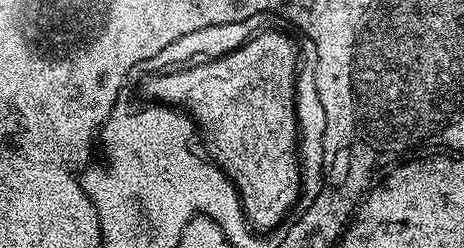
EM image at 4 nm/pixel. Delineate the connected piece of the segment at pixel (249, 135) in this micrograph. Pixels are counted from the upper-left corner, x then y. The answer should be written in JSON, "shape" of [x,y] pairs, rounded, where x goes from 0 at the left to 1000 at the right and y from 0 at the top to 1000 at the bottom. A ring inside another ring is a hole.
{"shape":[[[567,145],[567,161],[532,177],[528,202],[440,238],[440,258],[414,254],[384,282],[330,298],[323,355],[308,379],[321,403],[345,387],[399,419],[429,468],[455,613],[515,726],[524,806],[532,806],[532,855],[541,855],[550,903],[608,907],[616,855],[638,835],[627,790],[649,786],[629,218],[625,145],[610,161],[601,145]]]}

